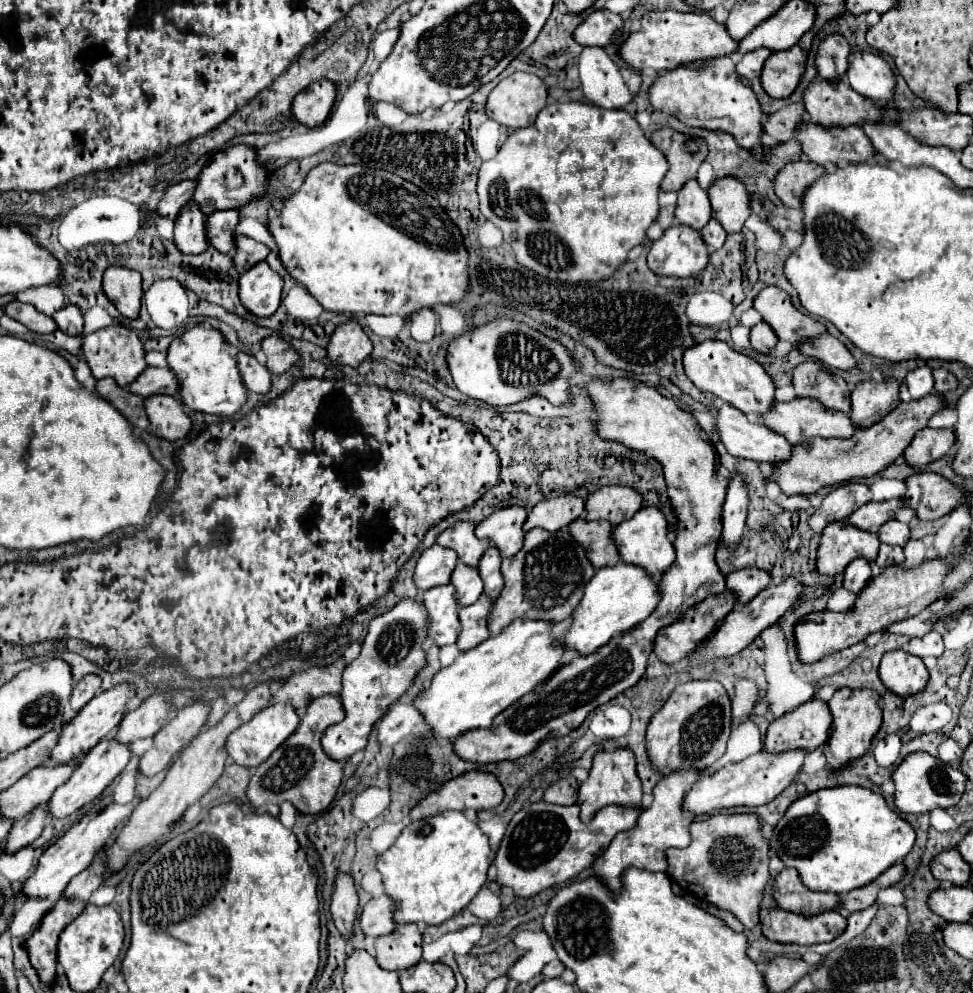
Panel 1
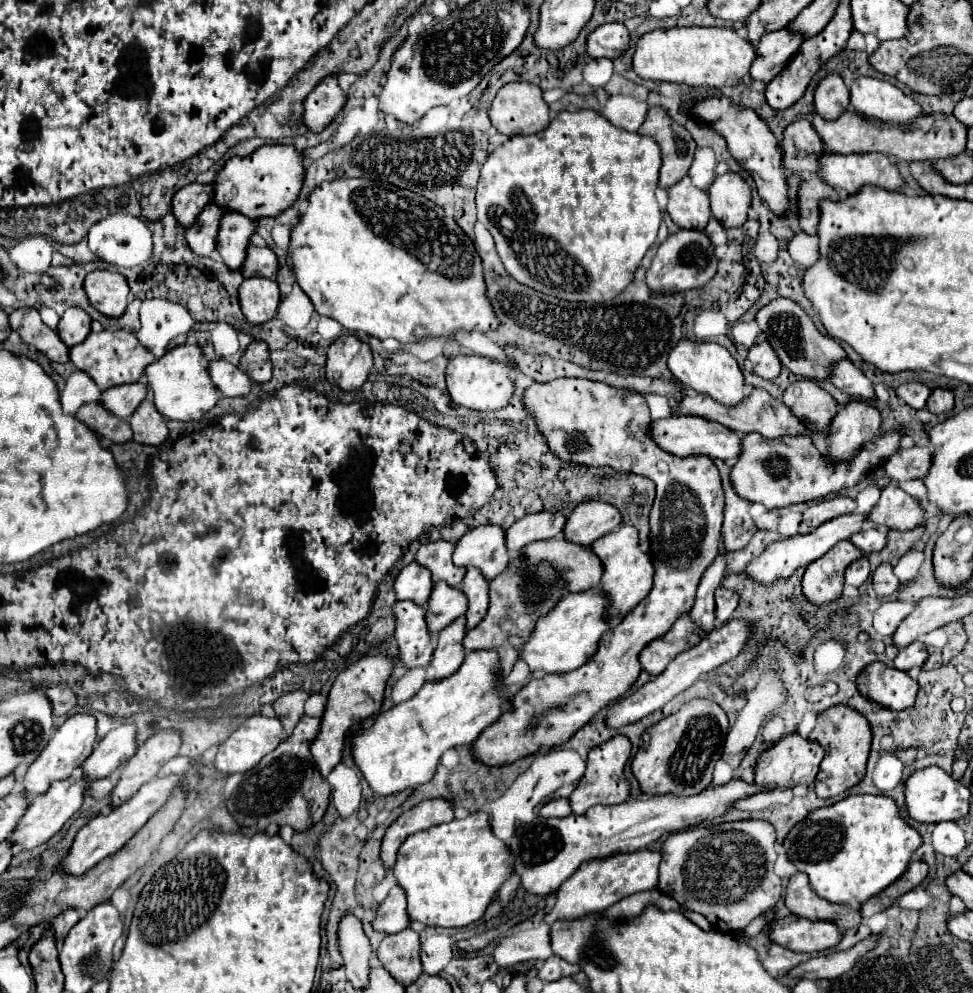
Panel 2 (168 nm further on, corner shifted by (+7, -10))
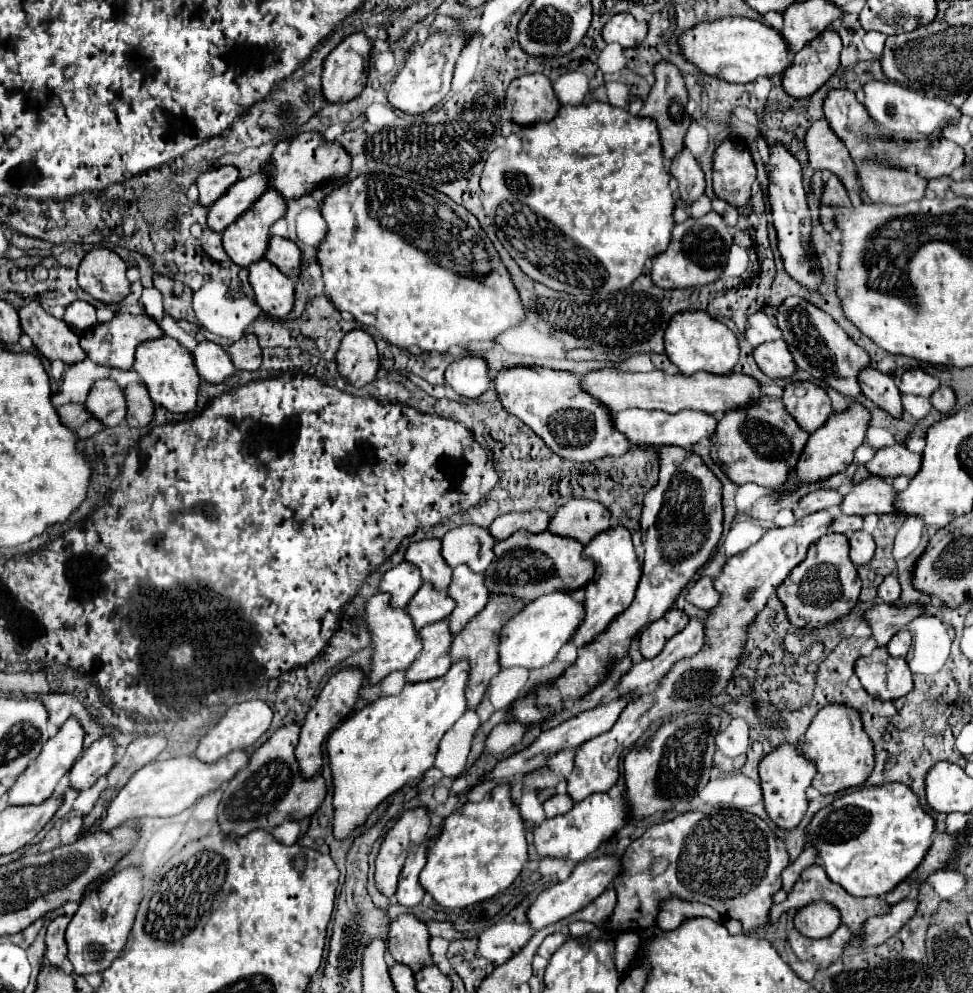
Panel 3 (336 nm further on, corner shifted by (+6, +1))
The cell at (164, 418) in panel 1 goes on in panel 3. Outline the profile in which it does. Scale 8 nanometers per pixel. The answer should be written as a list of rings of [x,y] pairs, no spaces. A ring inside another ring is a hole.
[[[130,383],[124,387],[126,397],[126,423],[130,427],[146,427],[154,419],[154,403],[150,401],[150,395],[146,393],[146,387],[142,383]]]

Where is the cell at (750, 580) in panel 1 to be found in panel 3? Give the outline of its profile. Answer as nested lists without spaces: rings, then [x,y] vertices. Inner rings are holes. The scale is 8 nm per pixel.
[[[700,577],[686,593],[686,601],[704,609],[704,611],[710,611],[714,603],[718,603],[718,591],[714,589],[712,585],[712,577]]]

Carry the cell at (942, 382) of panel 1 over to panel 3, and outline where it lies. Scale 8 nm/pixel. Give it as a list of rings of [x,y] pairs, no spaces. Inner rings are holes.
[[[940,387],[940,389],[936,389],[930,399],[932,399],[932,405],[934,405],[938,411],[942,411],[942,413],[952,411],[952,407],[956,405],[956,395],[954,395],[954,391],[952,391],[950,387]]]

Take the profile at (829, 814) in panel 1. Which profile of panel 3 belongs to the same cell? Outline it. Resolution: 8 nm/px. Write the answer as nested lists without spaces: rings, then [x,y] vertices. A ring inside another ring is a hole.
[[[886,783],[838,797],[814,815],[808,835],[834,883],[842,885],[854,897],[884,897],[922,863],[932,845],[934,827],[936,821],[922,809],[910,787]]]

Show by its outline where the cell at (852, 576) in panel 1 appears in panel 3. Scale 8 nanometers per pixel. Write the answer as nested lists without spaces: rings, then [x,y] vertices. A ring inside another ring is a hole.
[[[854,531],[854,533],[848,533],[846,535],[848,541],[850,541],[850,559],[854,561],[854,565],[866,565],[872,555],[874,555],[874,539],[870,533],[866,531]]]

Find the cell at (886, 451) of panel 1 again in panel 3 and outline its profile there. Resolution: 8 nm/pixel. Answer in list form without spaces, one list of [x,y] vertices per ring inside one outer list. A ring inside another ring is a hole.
[[[762,395],[746,407],[724,413],[712,435],[712,459],[736,485],[756,483],[768,489],[780,489],[786,473],[794,469],[808,441],[808,433],[786,413],[780,397]]]

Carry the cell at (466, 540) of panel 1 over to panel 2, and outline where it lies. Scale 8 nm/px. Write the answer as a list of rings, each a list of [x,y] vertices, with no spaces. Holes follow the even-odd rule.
[[[437,540],[437,542],[429,542],[423,544],[415,556],[415,560],[429,568],[433,574],[433,580],[445,580],[449,586],[457,588],[467,572],[467,568],[463,566],[455,566],[453,564],[453,550],[455,550],[455,542],[447,542],[447,540]]]

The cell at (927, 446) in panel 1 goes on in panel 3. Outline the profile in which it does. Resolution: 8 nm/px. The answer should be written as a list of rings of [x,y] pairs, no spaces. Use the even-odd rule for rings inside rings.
[[[890,445],[876,451],[876,455],[866,463],[866,469],[870,475],[888,479],[888,477],[914,477],[918,473],[918,465],[922,461],[922,455],[910,453],[906,445]]]

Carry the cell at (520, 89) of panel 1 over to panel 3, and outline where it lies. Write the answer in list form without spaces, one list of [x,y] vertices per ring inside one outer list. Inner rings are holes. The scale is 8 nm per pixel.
[[[534,73],[518,77],[510,83],[506,109],[510,111],[514,123],[532,125],[554,119],[560,109],[560,101],[554,95],[550,79],[542,73]]]

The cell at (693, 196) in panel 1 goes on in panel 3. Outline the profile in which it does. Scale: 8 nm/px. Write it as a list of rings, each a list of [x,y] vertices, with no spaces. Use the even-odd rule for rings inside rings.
[[[684,147],[672,161],[670,167],[672,177],[678,179],[680,183],[680,195],[684,201],[694,203],[702,193],[704,193],[704,173],[698,165],[698,161],[692,157],[692,153]]]

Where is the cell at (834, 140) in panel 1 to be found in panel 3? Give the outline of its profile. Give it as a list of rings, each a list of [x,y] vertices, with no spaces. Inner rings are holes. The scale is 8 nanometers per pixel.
[[[864,161],[858,165],[862,187],[870,201],[886,205],[904,205],[924,197],[928,181],[906,169],[890,169],[878,161]]]

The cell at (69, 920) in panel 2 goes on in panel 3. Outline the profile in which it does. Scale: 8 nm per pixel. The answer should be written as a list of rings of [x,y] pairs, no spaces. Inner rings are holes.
[[[60,915],[56,917],[50,925],[48,925],[48,933],[46,933],[46,961],[52,967],[62,967],[64,959],[66,959],[66,941],[64,941],[64,931],[70,923],[68,915]]]

